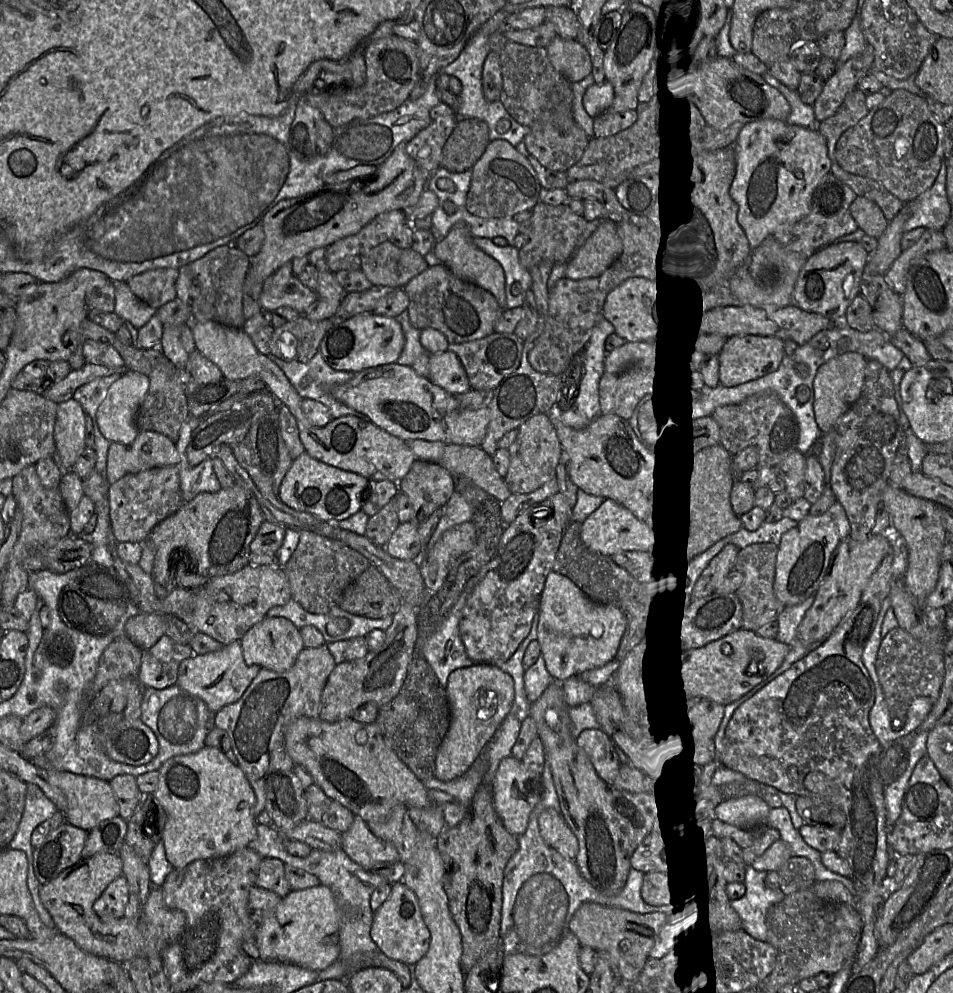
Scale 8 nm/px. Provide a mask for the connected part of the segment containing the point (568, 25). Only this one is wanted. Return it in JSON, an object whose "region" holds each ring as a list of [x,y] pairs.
{"region":[[[572,4],[569,7],[549,6],[545,9],[545,22],[550,22],[556,26],[558,36],[577,41],[588,51],[592,62],[591,74],[595,84],[602,84],[606,81],[604,72],[605,51],[598,46],[592,35],[581,25],[576,14],[576,5]]]}

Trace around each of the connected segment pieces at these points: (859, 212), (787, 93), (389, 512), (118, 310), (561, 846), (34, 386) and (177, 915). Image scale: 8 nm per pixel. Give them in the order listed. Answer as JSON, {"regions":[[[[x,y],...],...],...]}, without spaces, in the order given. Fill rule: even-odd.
{"regions":[[[[857,196],[849,207],[850,214],[866,235],[878,239],[888,227],[880,207],[873,201]]],[[[768,72],[762,77],[767,84],[782,93],[790,104],[791,112],[785,121],[787,124],[798,125],[819,132],[820,122],[815,119],[813,105],[804,104],[799,97],[798,91],[788,88]]],[[[394,497],[378,513],[371,516],[364,534],[372,543],[385,547],[399,526],[397,498]]],[[[115,282],[114,285],[115,307],[113,312],[121,319],[139,329],[155,316],[156,309],[137,298],[127,282]]],[[[553,808],[544,809],[538,816],[538,826],[546,844],[567,859],[576,858],[579,850],[578,840],[561,811]]],[[[85,364],[78,370],[72,370],[63,380],[53,382],[47,376],[41,378],[26,378],[19,373],[11,383],[12,389],[32,391],[57,403],[73,398],[76,390],[99,377],[124,374],[126,367],[108,367],[97,364]]],[[[100,853],[63,870],[55,879],[40,888],[40,901],[51,915],[59,933],[73,940],[81,949],[98,957],[119,963],[127,963],[139,956],[162,956],[165,948],[184,930],[186,914],[178,909],[169,908],[164,900],[161,887],[152,887],[146,903],[141,909],[139,919],[101,919],[93,910],[93,903],[106,887],[122,875],[123,862],[119,854]]]]}

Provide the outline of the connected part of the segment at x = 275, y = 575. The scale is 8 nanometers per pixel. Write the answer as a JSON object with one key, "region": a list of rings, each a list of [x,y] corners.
{"region":[[[247,565],[243,569],[210,579],[194,592],[192,611],[180,613],[194,632],[204,633],[227,645],[239,641],[247,631],[267,616],[269,609],[283,606],[291,600],[291,590],[284,571],[279,565]]]}

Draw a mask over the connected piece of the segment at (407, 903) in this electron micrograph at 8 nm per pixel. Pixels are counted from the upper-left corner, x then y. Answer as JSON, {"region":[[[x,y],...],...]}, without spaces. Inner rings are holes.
{"region":[[[402,880],[391,885],[389,897],[374,912],[370,936],[388,958],[407,965],[416,964],[427,953],[430,944],[429,929],[423,920],[415,893]]]}

